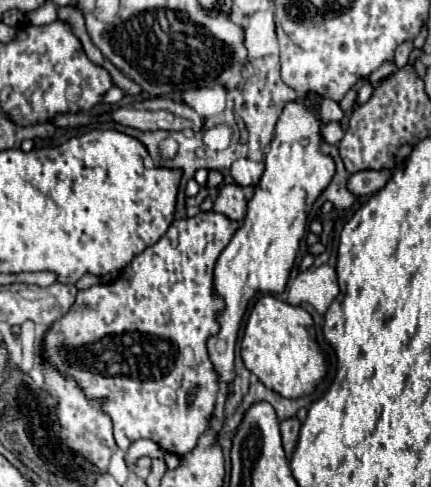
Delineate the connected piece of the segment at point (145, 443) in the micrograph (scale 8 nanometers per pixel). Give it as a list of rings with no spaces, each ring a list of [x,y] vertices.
[[[137,440],[127,450],[127,460],[129,462],[135,462],[139,456],[159,458],[159,456],[165,456],[165,450],[161,450],[161,446],[157,446],[157,442],[153,442],[153,440]]]

